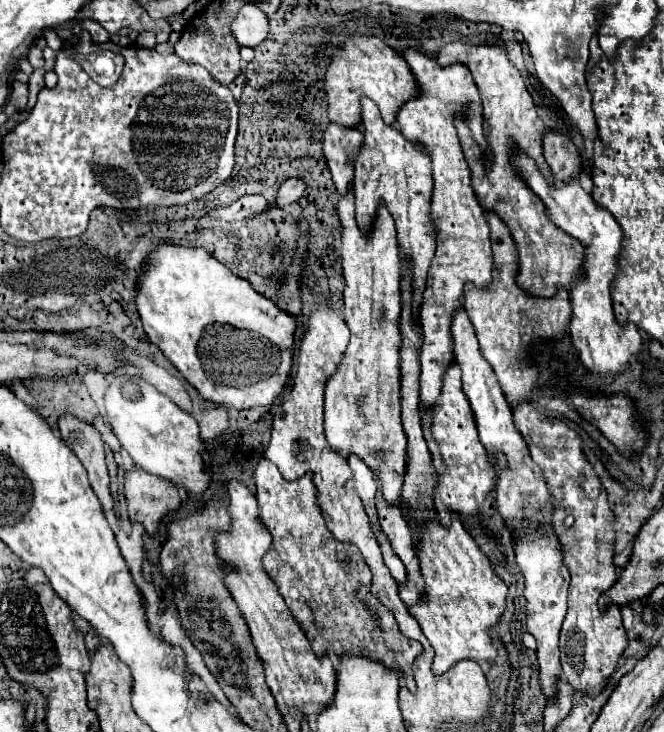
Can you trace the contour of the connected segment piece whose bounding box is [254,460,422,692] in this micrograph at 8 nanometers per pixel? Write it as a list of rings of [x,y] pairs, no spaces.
[[[262,460],[256,468],[254,478],[256,478],[256,498],[258,498],[258,508],[260,508],[260,520],[272,534],[272,548],[264,556],[264,568],[280,586],[282,598],[286,600],[286,604],[290,606],[290,612],[302,624],[304,632],[312,640],[316,654],[318,656],[328,654],[328,652],[336,656],[340,656],[340,652],[344,654],[356,652],[360,656],[366,654],[368,658],[384,662],[392,670],[402,670],[406,676],[408,690],[414,692],[416,684],[412,676],[412,662],[420,654],[422,646],[416,640],[406,638],[398,630],[392,612],[380,606],[380,602],[370,594],[370,578],[372,578],[370,574],[364,576],[364,574],[346,572],[344,552],[340,548],[340,542],[336,542],[332,532],[326,528],[320,506],[316,502],[316,486],[312,482],[312,474],[308,472],[298,480],[286,480],[272,462]]]

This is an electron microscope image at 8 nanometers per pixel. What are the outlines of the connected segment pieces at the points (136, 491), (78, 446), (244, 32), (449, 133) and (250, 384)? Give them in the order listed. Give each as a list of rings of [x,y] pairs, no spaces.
[[[136,468],[126,474],[126,500],[132,522],[140,522],[148,534],[156,534],[160,524],[180,506],[176,486]]]
[[[64,416],[58,422],[62,440],[68,444],[68,448],[78,456],[82,466],[88,470],[90,484],[102,502],[102,508],[106,512],[114,510],[114,498],[110,494],[110,478],[104,462],[104,440],[94,426],[80,422],[74,416]]]
[[[244,4],[238,18],[234,20],[234,36],[240,46],[256,48],[268,36],[268,16],[252,4]]]
[[[408,50],[404,52],[406,62],[412,66],[412,72],[416,76],[416,82],[420,86],[420,96],[416,100],[406,102],[400,112],[398,112],[398,130],[406,136],[406,140],[422,146],[422,150],[432,158],[432,178],[434,178],[434,190],[432,190],[432,206],[430,206],[430,220],[436,230],[436,250],[434,258],[430,262],[428,270],[428,282],[422,298],[422,308],[420,308],[420,326],[424,332],[424,342],[420,350],[420,398],[424,404],[434,404],[434,400],[440,396],[440,386],[442,386],[442,374],[446,372],[448,364],[452,362],[452,336],[450,336],[450,322],[456,312],[456,308],[462,304],[462,288],[466,282],[474,282],[478,288],[484,288],[492,282],[492,250],[490,250],[490,238],[488,238],[488,222],[484,218],[482,206],[478,204],[472,182],[470,182],[470,170],[466,164],[466,158],[460,148],[460,140],[454,128],[454,114],[460,110],[460,106],[468,106],[466,110],[466,124],[472,130],[472,136],[480,146],[486,146],[484,142],[484,132],[482,132],[482,106],[480,106],[480,96],[476,90],[476,84],[472,80],[470,70],[464,64],[452,64],[452,66],[438,66],[436,60],[426,58],[420,52]]]
[[[162,244],[148,256],[146,266],[138,286],[136,306],[150,342],[164,352],[206,400],[238,410],[272,404],[291,371],[292,355],[288,350],[292,350],[296,318],[280,310],[270,298],[258,294],[248,280],[234,276],[202,248]]]

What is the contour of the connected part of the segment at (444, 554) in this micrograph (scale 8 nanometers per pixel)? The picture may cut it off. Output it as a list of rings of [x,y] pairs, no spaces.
[[[452,514],[450,526],[442,526],[436,518],[422,522],[418,526],[418,534],[420,538],[414,550],[426,592],[416,606],[408,606],[408,612],[422,626],[424,636],[434,648],[432,672],[440,676],[464,658],[482,662],[494,660],[496,648],[492,646],[488,630],[504,612],[506,584],[492,572],[488,558],[462,528],[458,514]]]

